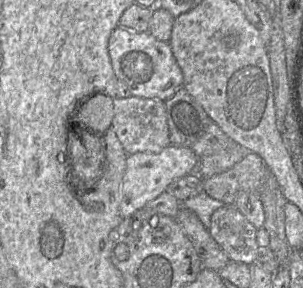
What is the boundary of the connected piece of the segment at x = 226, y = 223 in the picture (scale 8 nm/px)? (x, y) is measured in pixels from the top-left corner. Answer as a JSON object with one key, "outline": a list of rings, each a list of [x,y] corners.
{"outline":[[[224,205],[212,214],[209,234],[230,261],[250,266],[260,256],[257,230],[234,205]]]}

